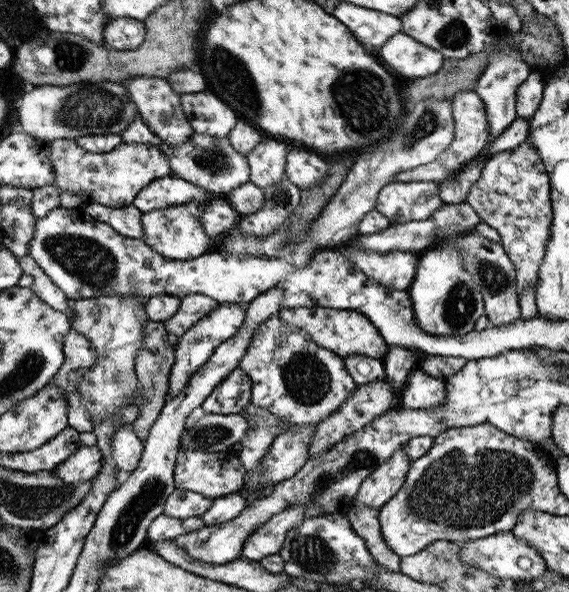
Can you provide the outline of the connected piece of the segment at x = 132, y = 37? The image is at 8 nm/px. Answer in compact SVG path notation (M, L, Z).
M117 18L108 22L104 41L115 51L135 50L144 40L147 30L144 21L136 18Z

